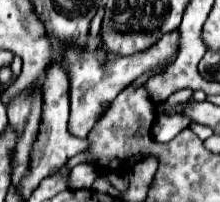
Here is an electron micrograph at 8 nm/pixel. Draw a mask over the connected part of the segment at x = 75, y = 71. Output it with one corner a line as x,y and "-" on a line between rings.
173,31
169,35
163,35
159,43
149,47
147,51
135,53
135,55
109,55
103,49
95,51
79,51
79,49
65,49
63,53
63,69
67,71
71,79
71,119
69,119
69,131
75,137
87,137
91,127
97,121
97,115
103,111
103,105
117,97
119,91
123,91
133,79
141,77
149,69
157,69
163,65
171,55
175,55
179,49
179,31

